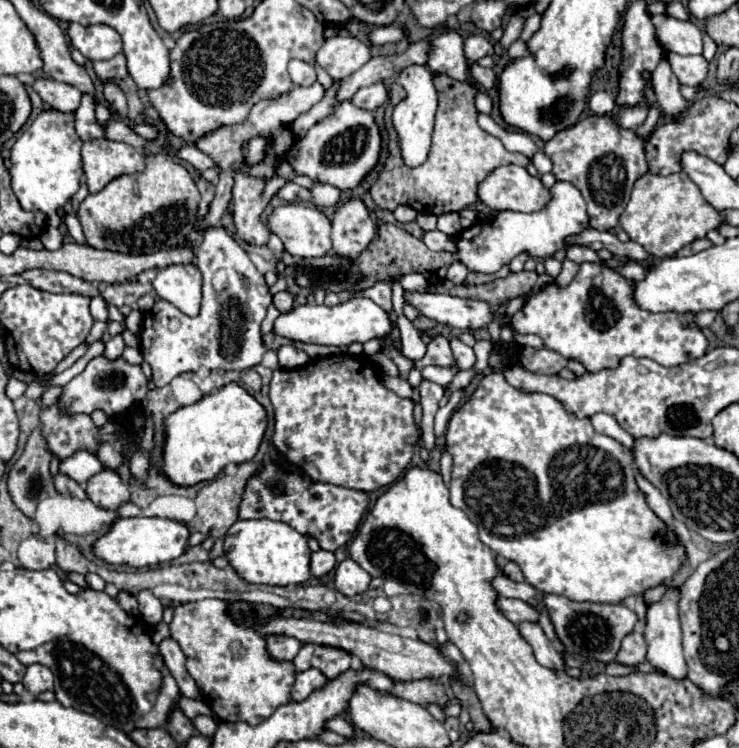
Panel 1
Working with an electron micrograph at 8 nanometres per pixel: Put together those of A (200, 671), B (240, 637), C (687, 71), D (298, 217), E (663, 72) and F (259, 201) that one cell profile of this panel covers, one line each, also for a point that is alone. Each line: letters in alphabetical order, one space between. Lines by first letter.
A B
C
D
E
F

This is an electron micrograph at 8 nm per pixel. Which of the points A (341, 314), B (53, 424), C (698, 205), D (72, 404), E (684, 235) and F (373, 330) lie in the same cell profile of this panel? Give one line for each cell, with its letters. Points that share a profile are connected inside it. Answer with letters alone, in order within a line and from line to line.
A F
B
C E
D

